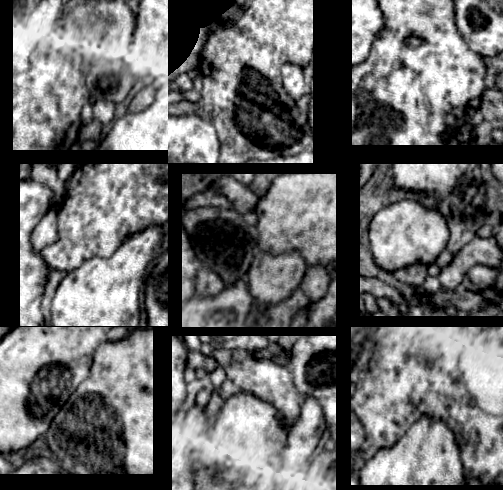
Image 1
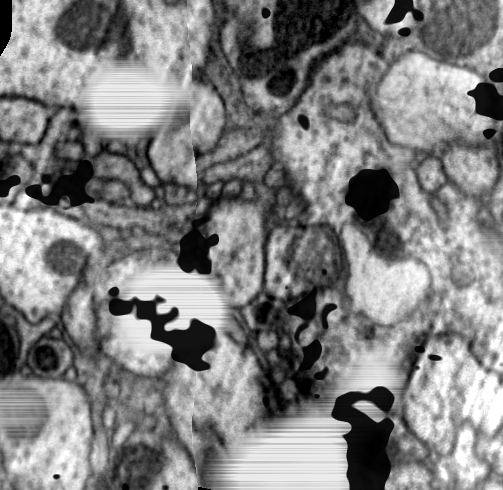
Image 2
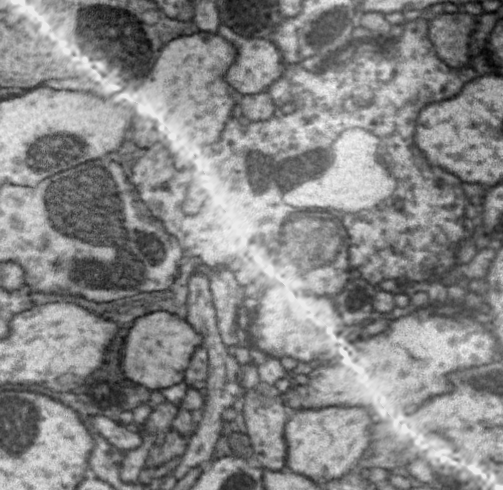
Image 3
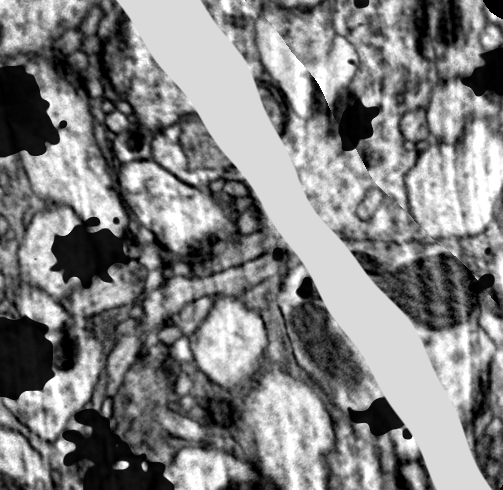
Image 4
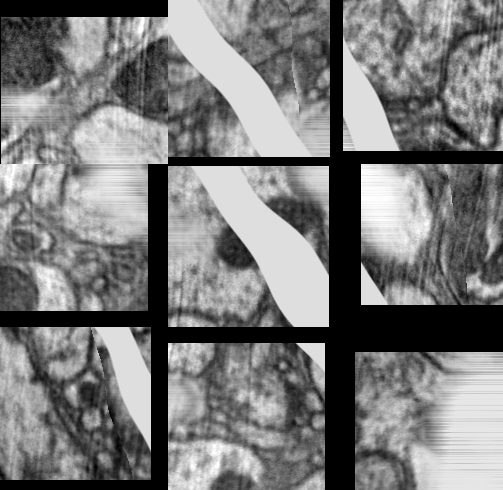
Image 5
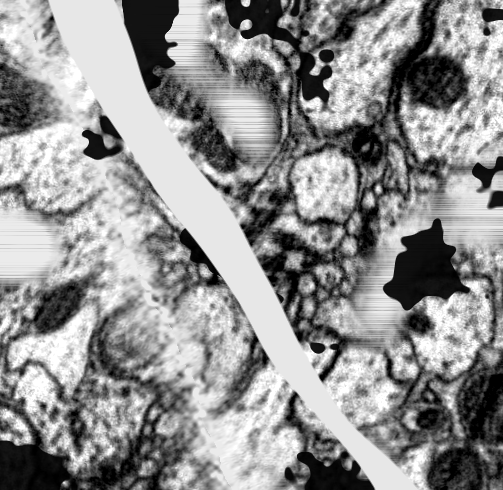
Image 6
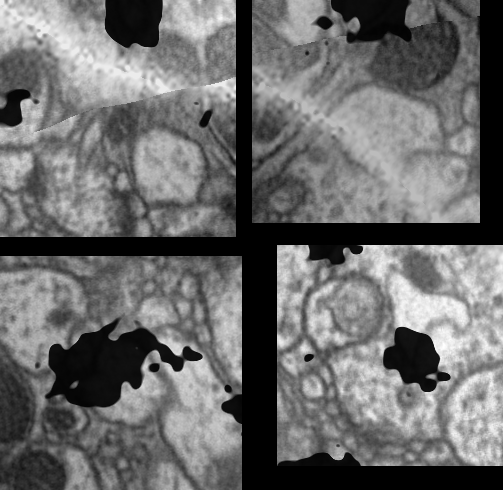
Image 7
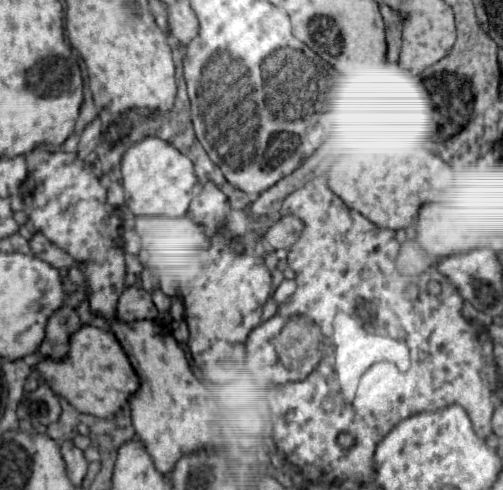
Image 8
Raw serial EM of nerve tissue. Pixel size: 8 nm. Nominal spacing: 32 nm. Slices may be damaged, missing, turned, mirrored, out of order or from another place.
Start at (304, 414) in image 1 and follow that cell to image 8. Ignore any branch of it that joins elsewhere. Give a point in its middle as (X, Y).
(62, 324)

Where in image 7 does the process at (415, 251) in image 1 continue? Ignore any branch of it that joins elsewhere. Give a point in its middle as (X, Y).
(166, 169)

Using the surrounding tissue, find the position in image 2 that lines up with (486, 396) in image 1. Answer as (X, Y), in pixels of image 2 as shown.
(396, 308)

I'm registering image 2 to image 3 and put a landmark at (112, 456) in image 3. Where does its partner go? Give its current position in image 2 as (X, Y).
(73, 127)

